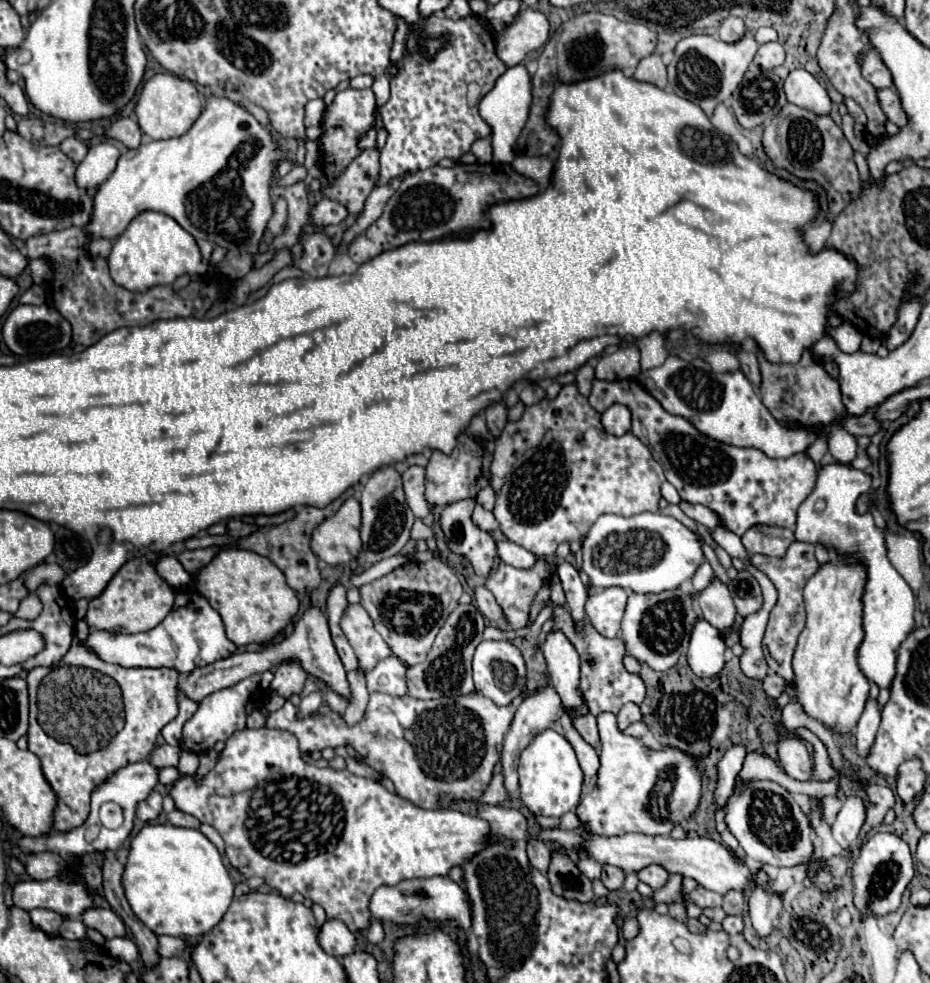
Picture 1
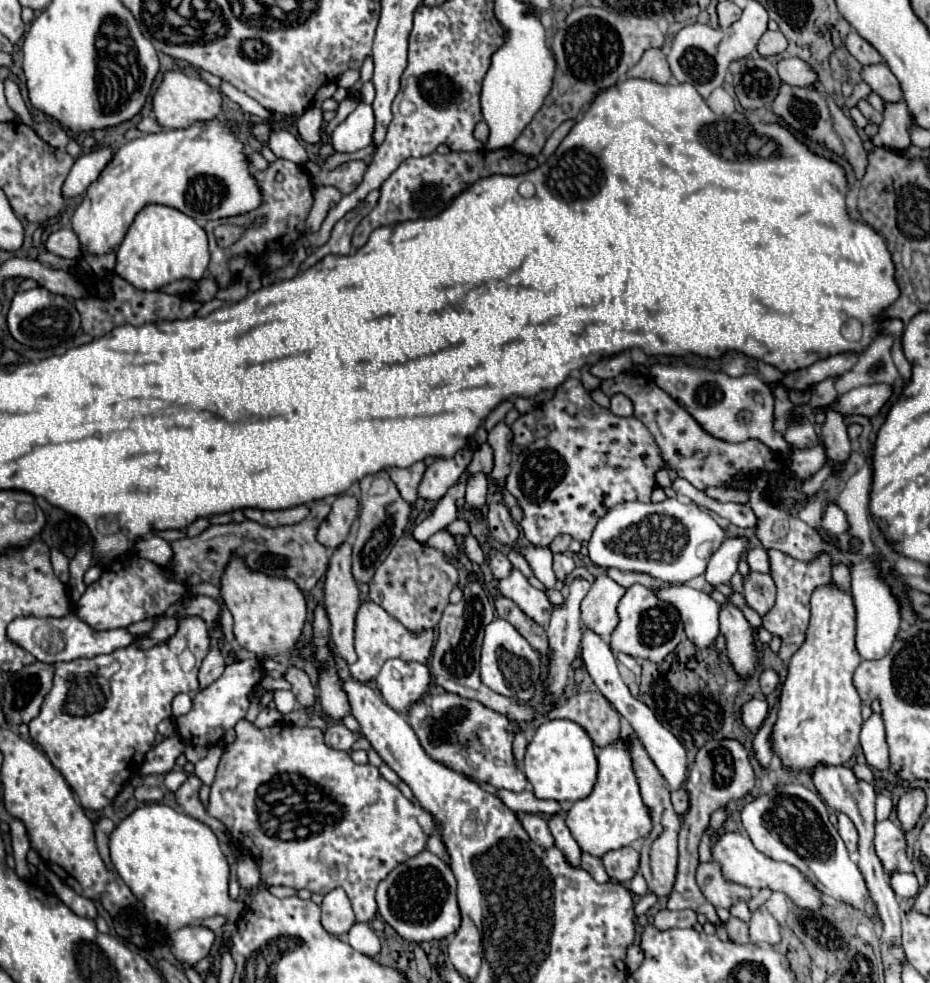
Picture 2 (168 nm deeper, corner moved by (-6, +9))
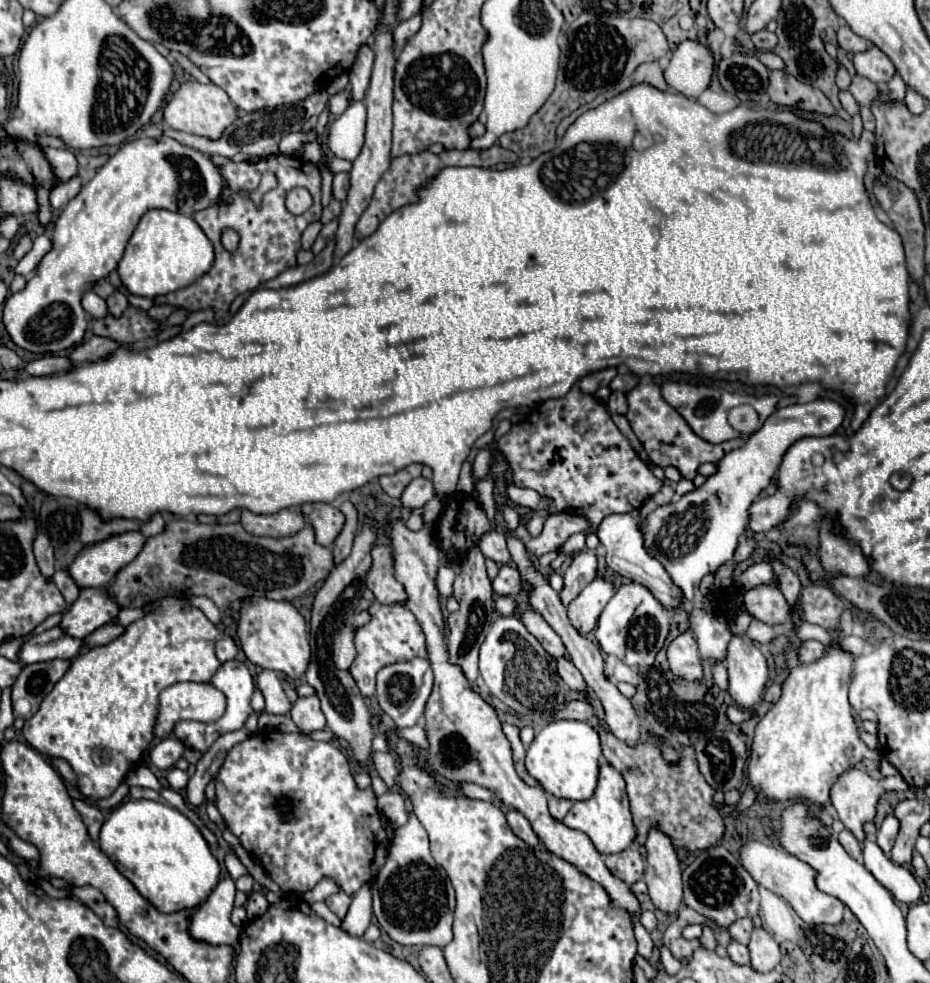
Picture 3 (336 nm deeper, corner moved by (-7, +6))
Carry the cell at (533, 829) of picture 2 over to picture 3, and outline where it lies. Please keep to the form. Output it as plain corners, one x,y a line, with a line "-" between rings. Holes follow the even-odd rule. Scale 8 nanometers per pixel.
513,809
507,811
507,825
509,825
511,831
513,831
519,839
523,839
527,845
535,847
535,845
539,843
539,837
533,833
529,821
527,821
519,811
513,811

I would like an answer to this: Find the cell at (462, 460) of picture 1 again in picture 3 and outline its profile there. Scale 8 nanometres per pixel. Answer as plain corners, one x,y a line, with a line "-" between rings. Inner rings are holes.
419,477
419,479
413,479
405,487
405,491
401,495
401,505
407,509
421,509
431,497
435,497
431,481
425,477

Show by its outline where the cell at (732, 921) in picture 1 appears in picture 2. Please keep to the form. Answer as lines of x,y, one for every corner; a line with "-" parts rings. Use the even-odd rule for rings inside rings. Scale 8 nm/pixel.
732,916
732,918
726,922
726,930
728,930
732,942
750,942
748,924
746,924
744,920
738,920
738,918

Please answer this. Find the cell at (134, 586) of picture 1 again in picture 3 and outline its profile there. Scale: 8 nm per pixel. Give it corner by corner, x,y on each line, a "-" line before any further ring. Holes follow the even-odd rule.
81,589
75,603
69,605
59,627
65,635
83,639
105,623
113,621
119,613
119,605
107,595
107,589

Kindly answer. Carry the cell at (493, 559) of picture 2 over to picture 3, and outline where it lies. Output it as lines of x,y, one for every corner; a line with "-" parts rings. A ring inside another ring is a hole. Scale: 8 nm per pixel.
503,565
499,569
497,579
493,581
493,591
497,595
517,595
523,591
523,581
521,575
517,571
517,567
513,565

